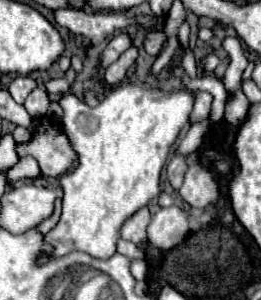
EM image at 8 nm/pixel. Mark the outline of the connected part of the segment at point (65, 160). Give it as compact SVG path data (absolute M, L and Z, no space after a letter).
M42 115L38 121L42 121L42 129L38 129L38 133L32 131L26 143L18 143L16 153L20 159L26 155L34 157L40 167L40 177L62 177L78 159L74 157L74 147L66 141L62 123L52 115Z

